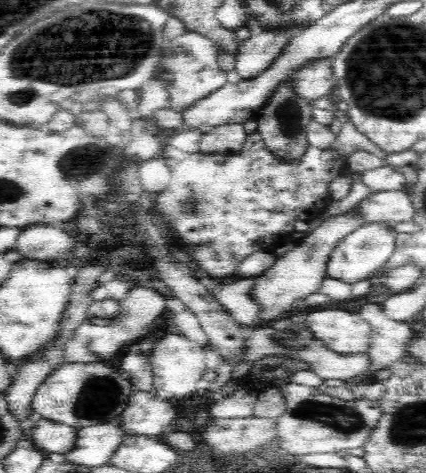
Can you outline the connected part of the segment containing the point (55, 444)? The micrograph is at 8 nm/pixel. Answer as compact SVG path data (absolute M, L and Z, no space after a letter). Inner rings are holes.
M41 418L33 428L35 447L50 453L67 453L75 447L78 430L63 422Z

